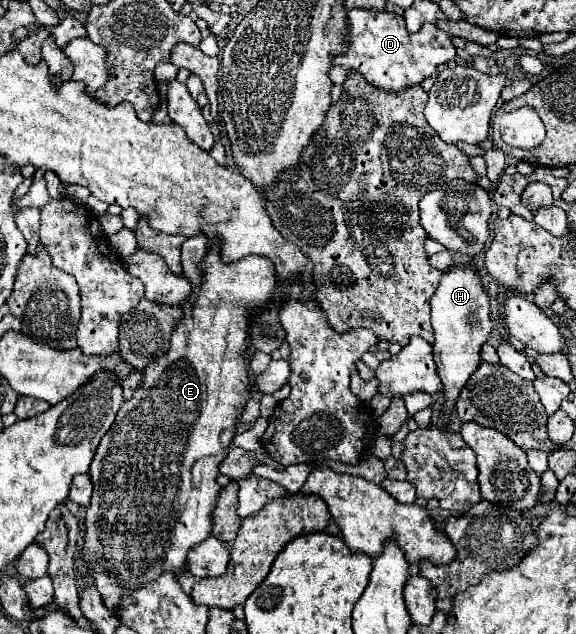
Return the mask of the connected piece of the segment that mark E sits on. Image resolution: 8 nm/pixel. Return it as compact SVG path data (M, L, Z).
M209 247L207 255L205 255L205 263L203 267L203 285L201 287L193 287L193 295L189 297L189 301L185 301L185 319L183 323L177 325L173 339L171 339L171 349L167 355L163 355L161 359L155 359L155 363L149 363L143 369L143 379L139 381L139 387L135 389L133 397L129 401L125 401L117 413L117 419L113 423L113 427L109 429L109 435L105 435L105 439L101 439L97 453L93 457L89 475L93 479L95 485L95 493L91 499L91 505L87 507L85 513L85 557L91 561L93 565L93 581L97 591L101 593L105 605L115 611L117 603L121 601L121 595L125 595L125 589L139 589L141 585L157 579L161 573L171 571L171 573L179 573L185 569L185 561L187 561L187 553L199 545L201 541L205 541L211 535L211 527L213 527L213 507L217 503L217 495L221 491L221 487L217 485L215 477L219 475L219 463L225 459L227 449L235 437L235 429L237 429L237 419L245 407L245 403L249 401L249 377L247 377L247 369L245 369L245 353L247 353L247 345L249 345L249 329L247 329L247 321L249 315L253 313L253 307L261 307L263 303L267 303L275 289L277 289L277 277L275 277L275 269L273 263L269 259L251 255L251 257L243 257L241 261L235 263L223 263L221 255L217 251L217 247Z

